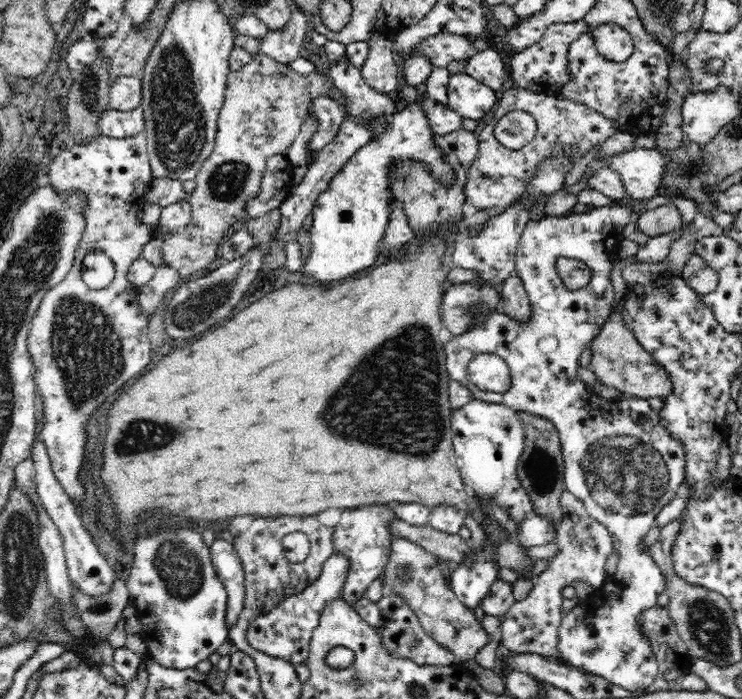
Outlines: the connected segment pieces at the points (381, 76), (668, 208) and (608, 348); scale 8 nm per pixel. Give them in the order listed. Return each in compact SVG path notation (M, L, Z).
M376 31L368 41L368 58L361 66L361 75L366 84L380 94L396 90L398 67L391 56L392 41L387 40L382 31Z
M672 204L641 211L637 224L650 238L666 235L683 226L680 211Z
M614 312L609 317L607 324L602 327L601 333L588 346L592 352L591 370L596 375L598 381L618 388L625 396L638 398L660 398L672 393L672 378L661 364L658 364L652 355L639 345L634 338L631 329L622 321L620 312Z

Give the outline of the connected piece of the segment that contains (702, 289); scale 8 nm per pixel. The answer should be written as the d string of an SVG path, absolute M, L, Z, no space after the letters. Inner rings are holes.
M696 254L684 266L681 278L699 295L715 292L719 284L718 274Z

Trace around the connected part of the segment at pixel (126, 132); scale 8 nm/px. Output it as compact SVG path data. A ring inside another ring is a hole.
M108 106L102 114L99 114L96 124L100 134L112 139L128 138L145 130L145 118L141 107L121 111Z

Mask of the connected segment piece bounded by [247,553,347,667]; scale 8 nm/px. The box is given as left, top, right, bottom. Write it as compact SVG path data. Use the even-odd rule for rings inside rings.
M329 556L320 576L301 593L286 597L270 612L262 614L250 624L248 640L250 645L269 655L287 660L292 666L307 664L309 644L313 630L318 626L320 613L327 600L340 598L343 582L347 575L347 558L344 556Z

